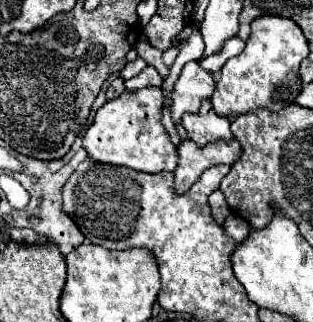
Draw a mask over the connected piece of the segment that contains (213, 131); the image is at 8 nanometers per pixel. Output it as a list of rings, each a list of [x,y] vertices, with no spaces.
[[[202,101],[202,107],[198,113],[190,113],[182,117],[182,125],[188,131],[188,137],[198,145],[208,145],[212,141],[224,139],[232,141],[234,135],[230,131],[230,121],[226,117],[218,117],[208,101]]]

